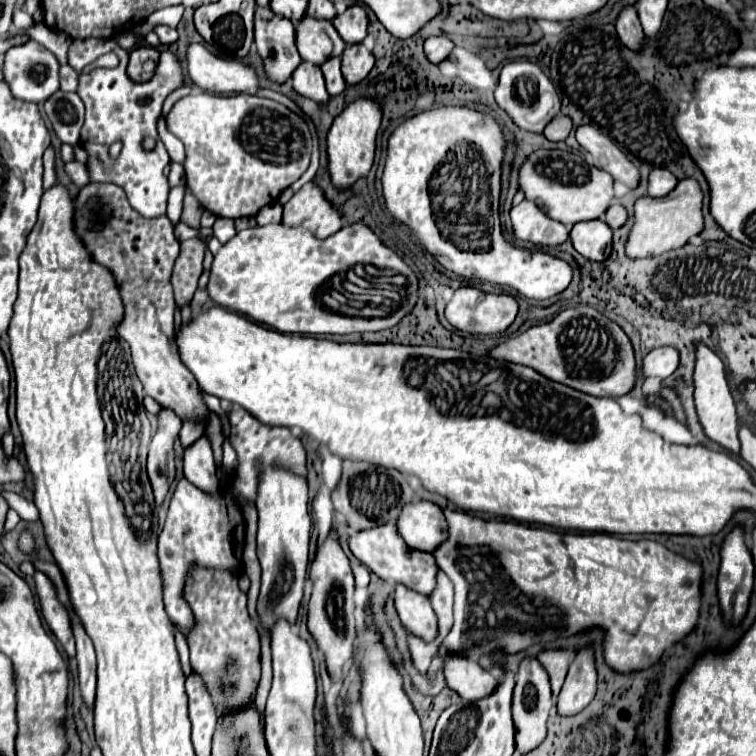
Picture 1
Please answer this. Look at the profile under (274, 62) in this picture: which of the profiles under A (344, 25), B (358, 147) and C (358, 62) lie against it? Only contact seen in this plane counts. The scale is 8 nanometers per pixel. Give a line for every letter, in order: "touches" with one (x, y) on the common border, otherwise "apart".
A: apart
B: apart
C: apart

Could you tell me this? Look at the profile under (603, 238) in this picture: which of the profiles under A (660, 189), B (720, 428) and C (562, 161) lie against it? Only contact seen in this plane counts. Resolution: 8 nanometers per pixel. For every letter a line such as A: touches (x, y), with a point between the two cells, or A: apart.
A: apart
B: apart
C: touches (585, 220)

